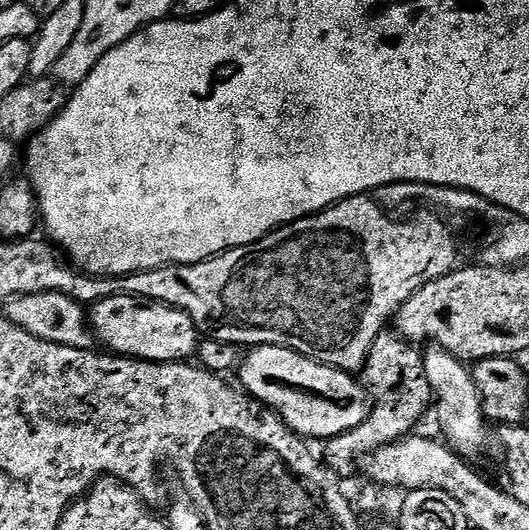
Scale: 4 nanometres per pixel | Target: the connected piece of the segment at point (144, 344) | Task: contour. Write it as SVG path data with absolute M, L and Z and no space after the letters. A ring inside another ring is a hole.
M115 294L106 296L106 300L91 303L90 321L92 333L105 351L117 356L139 358L142 362L186 362L197 353L202 335L196 329L194 320L186 311L174 308L170 304L162 304L158 300L150 300L142 296Z

